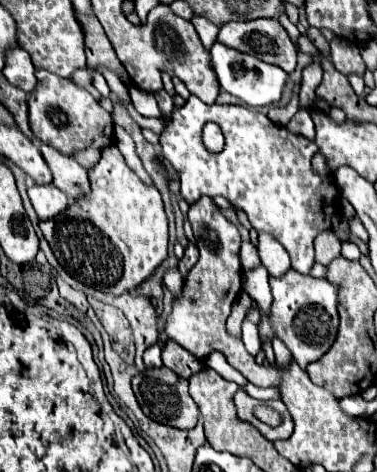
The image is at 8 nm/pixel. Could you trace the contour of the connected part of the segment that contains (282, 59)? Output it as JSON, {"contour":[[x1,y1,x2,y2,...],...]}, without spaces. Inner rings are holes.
{"contour":[[254,19,254,21,230,21,224,23,216,35,216,41,232,47,242,53,250,53,252,57,282,67,286,73,292,73,296,67,296,47,292,45,286,29,280,25,278,19]]}

